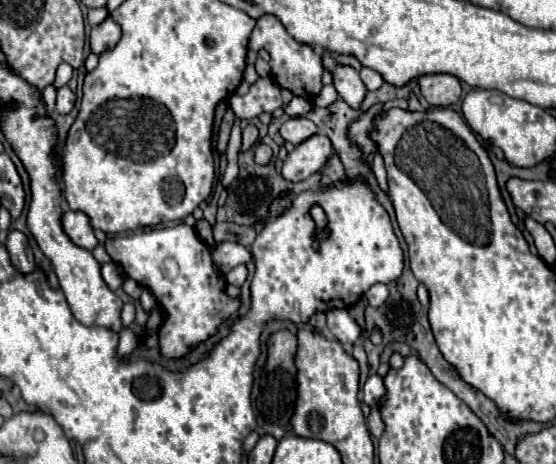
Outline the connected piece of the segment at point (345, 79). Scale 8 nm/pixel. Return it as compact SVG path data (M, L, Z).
M330 52L322 54L322 64L326 70L330 70L334 74L334 86L338 90L338 94L344 98L344 102L354 108L360 110L362 100L368 92L368 88L364 86L364 82L360 80L360 74L350 68L350 66L340 66L334 62L334 56Z

